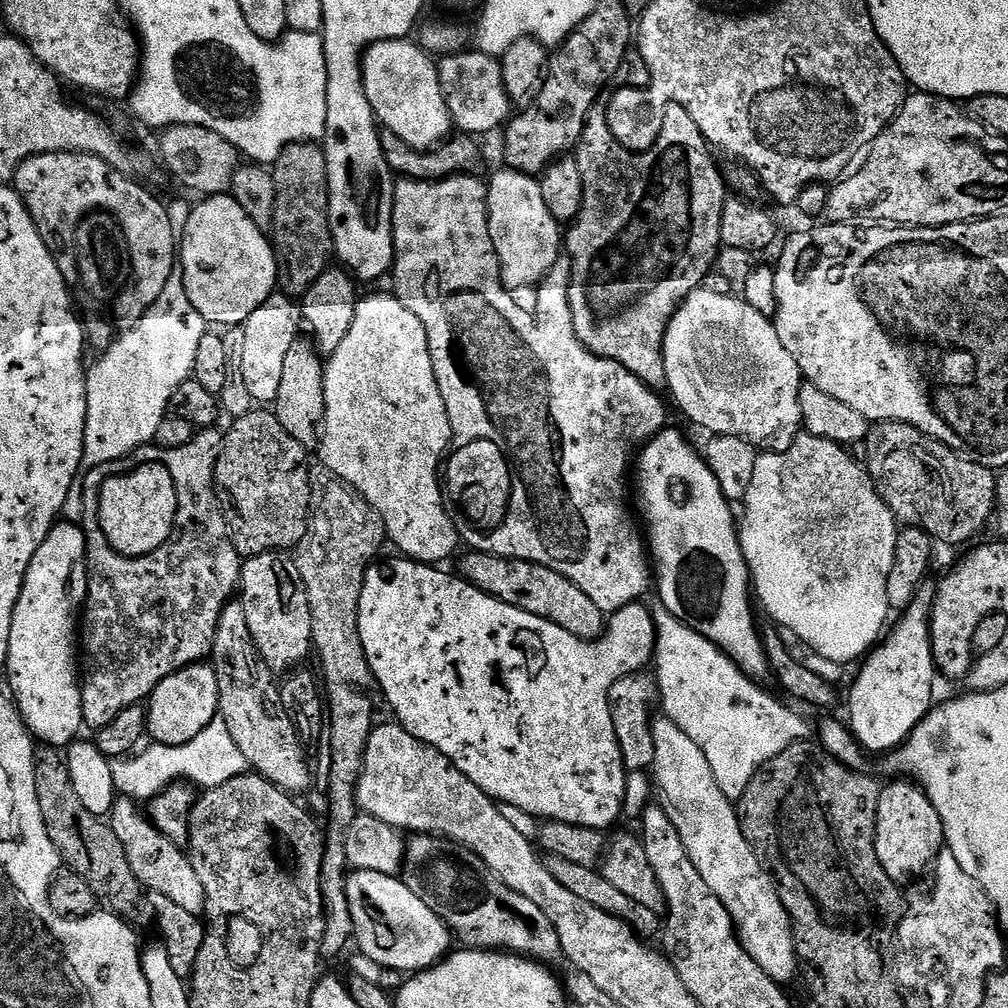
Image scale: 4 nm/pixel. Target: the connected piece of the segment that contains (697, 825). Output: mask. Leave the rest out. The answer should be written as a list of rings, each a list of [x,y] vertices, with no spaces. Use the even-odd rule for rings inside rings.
[[[667,718],[653,719],[650,727],[654,742],[654,758],[650,769],[650,780],[654,785],[655,795],[660,795],[658,807],[664,811],[666,818],[674,826],[690,862],[702,876],[702,882],[720,900],[722,906],[732,920],[734,935],[739,940],[741,947],[758,967],[763,970],[773,982],[779,986],[786,986],[792,979],[798,976],[798,961],[796,959],[796,944],[792,941],[792,921],[788,919],[788,912],[782,906],[780,893],[767,868],[761,864],[752,847],[746,842],[746,838],[740,829],[740,818],[733,801],[718,786],[714,774],[710,770],[710,764],[690,742],[678,726]]]

